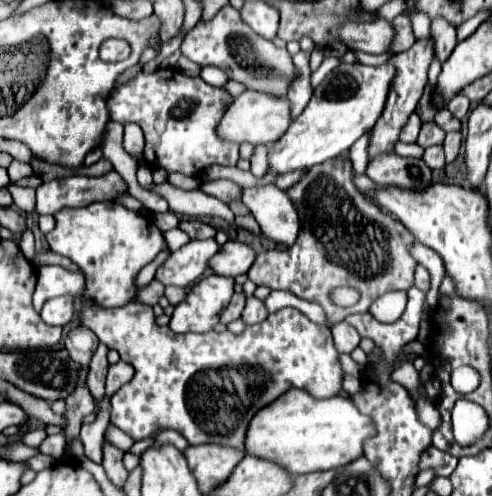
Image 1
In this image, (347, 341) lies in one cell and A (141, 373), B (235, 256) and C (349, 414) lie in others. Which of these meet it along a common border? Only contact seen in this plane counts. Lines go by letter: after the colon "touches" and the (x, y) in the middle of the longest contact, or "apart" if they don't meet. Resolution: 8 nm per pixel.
A: touches (333, 341)
B: apart
C: apart

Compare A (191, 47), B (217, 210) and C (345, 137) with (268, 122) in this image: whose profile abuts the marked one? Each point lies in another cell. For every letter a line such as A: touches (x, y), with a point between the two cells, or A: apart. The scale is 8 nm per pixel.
A: touches (266, 93)
B: apart
C: touches (282, 134)

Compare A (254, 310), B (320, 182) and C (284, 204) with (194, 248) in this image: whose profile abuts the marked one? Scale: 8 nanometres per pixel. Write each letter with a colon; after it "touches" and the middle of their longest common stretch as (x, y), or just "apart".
A: apart
B: apart
C: apart

